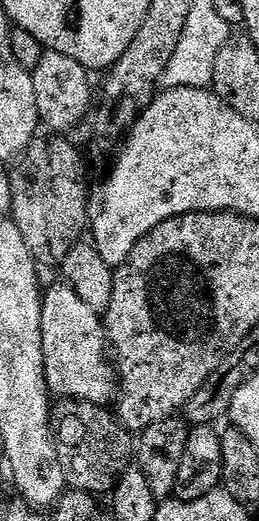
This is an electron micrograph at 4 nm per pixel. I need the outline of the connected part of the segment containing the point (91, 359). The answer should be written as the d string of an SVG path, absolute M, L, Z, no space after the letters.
M59 281L56 287L42 292L43 312L39 327L43 331L43 378L56 396L70 397L72 399L90 400L91 395L100 395L101 398L112 398L113 375L107 372L107 363L103 360L103 347L105 351L105 327L100 316L80 298L78 291L67 286L66 282Z

